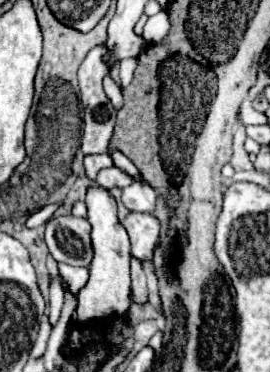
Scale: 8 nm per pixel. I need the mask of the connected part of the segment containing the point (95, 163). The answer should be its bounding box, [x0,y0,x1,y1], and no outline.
[84,153,112,181]

